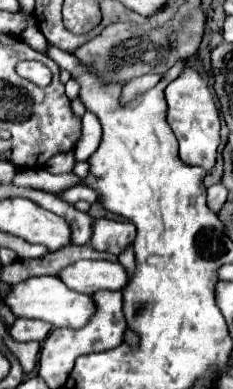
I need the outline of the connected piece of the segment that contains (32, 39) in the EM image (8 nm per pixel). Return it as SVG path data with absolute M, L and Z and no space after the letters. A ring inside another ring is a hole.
M38 26L27 27L21 34L22 41L32 49L44 53L49 43L45 36L40 32Z

